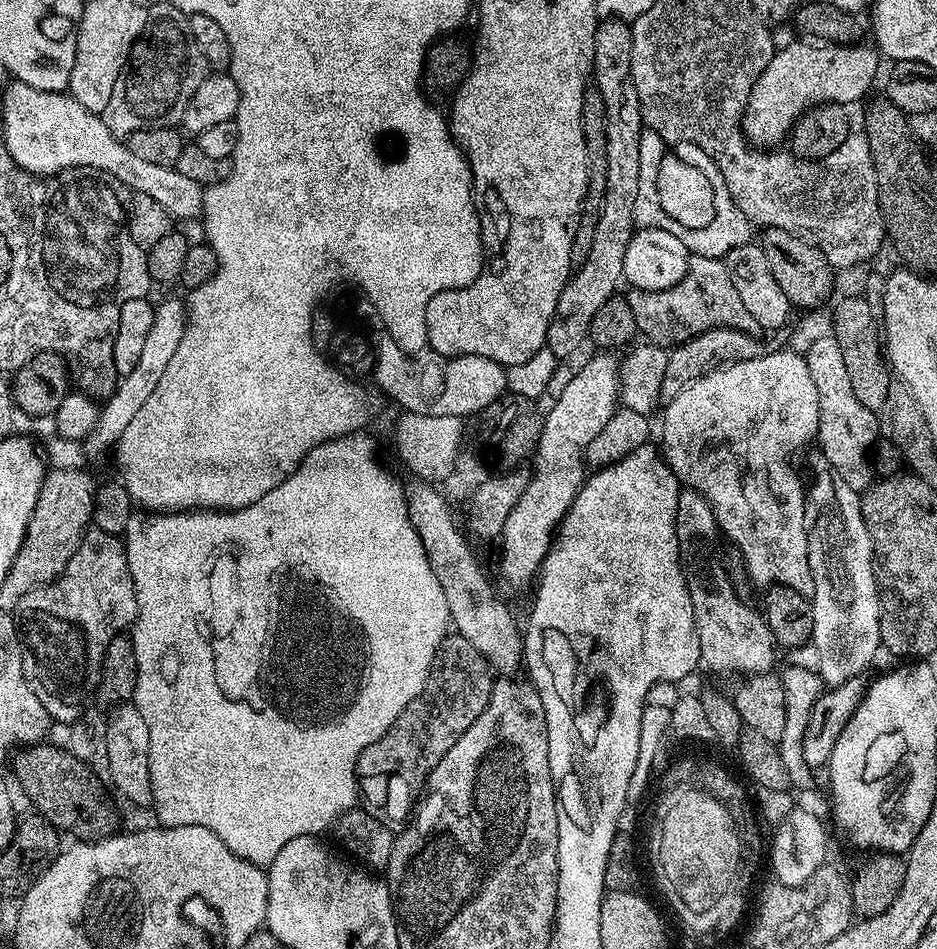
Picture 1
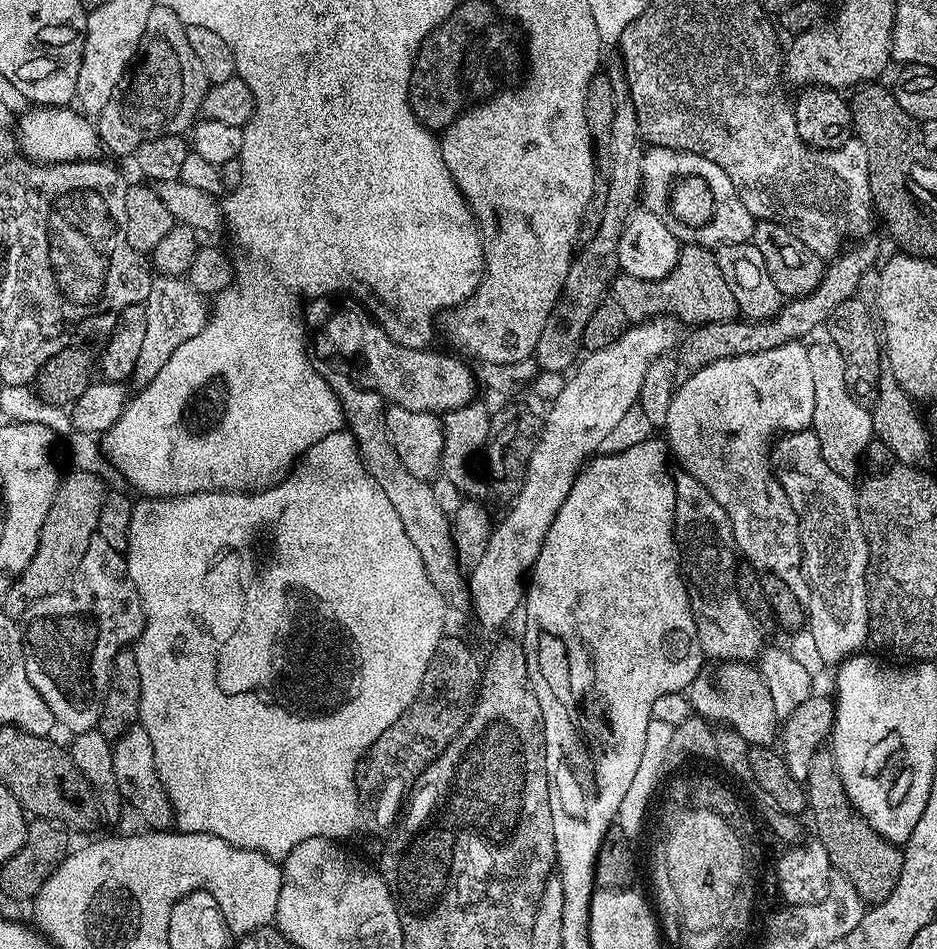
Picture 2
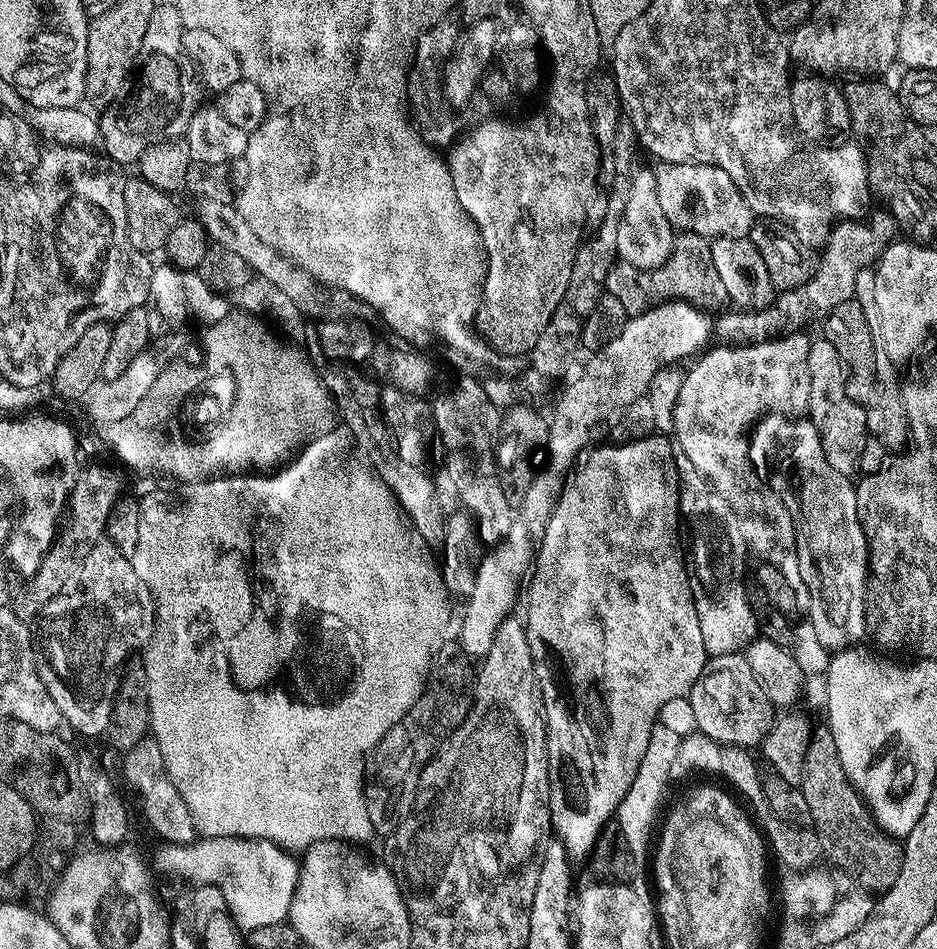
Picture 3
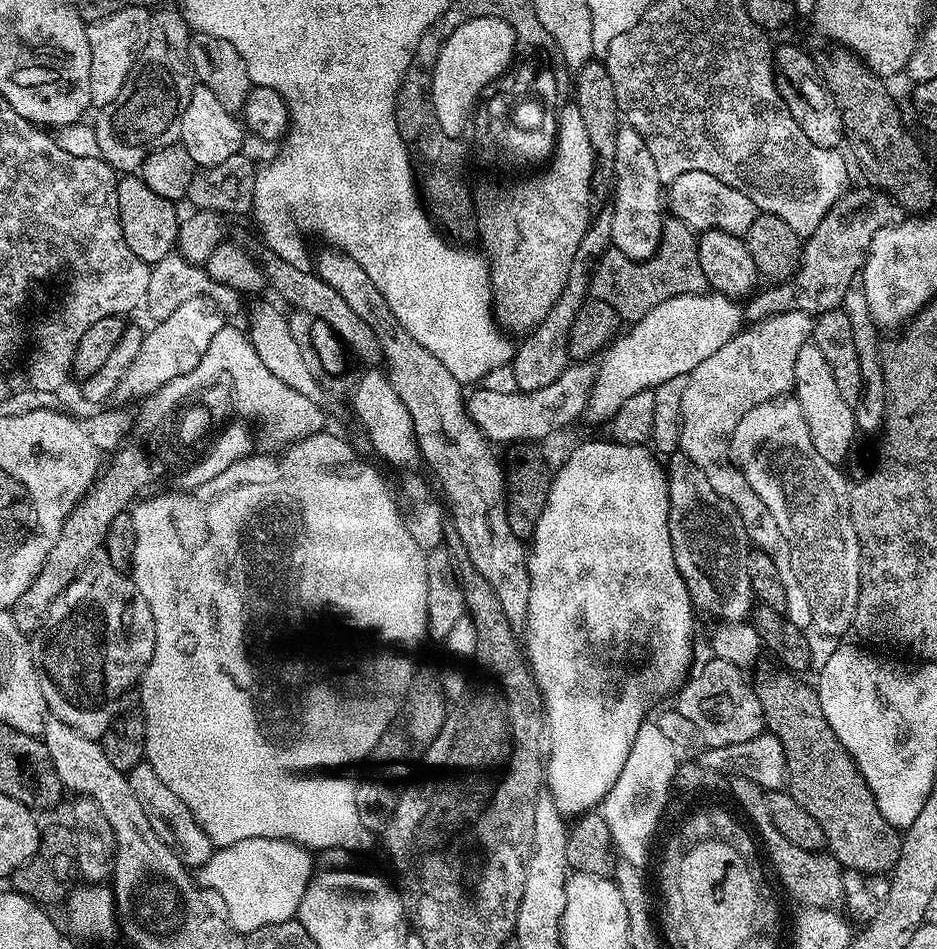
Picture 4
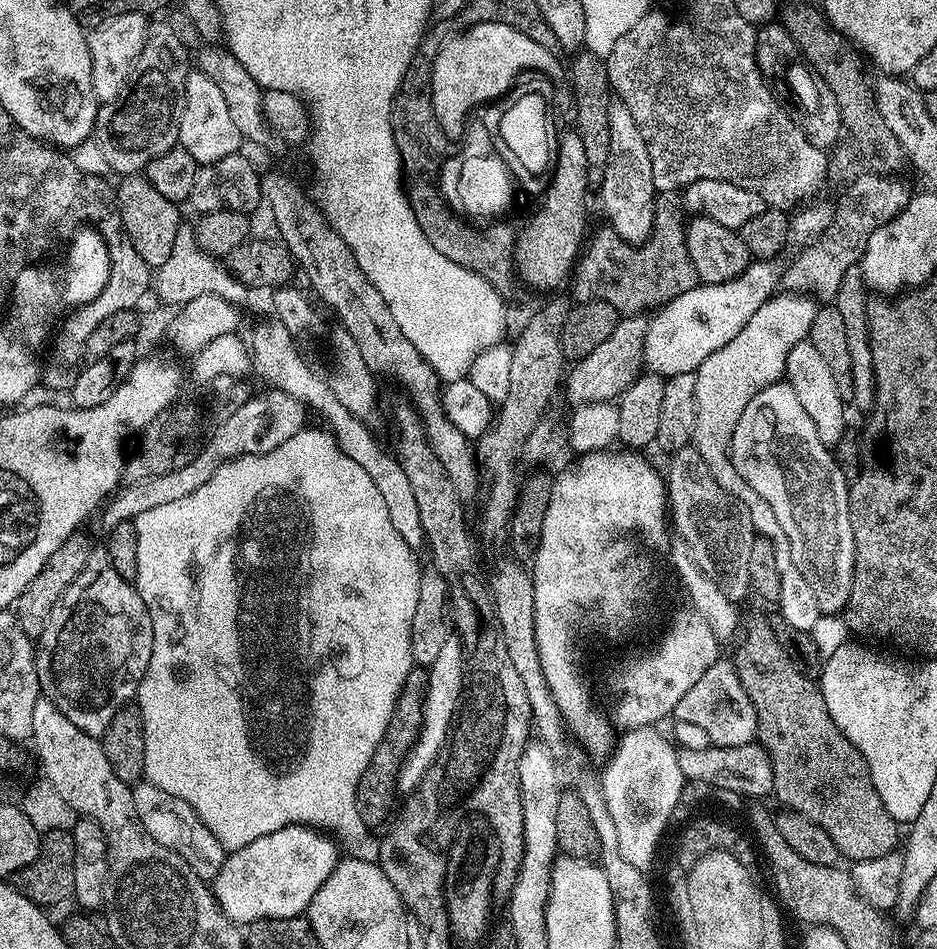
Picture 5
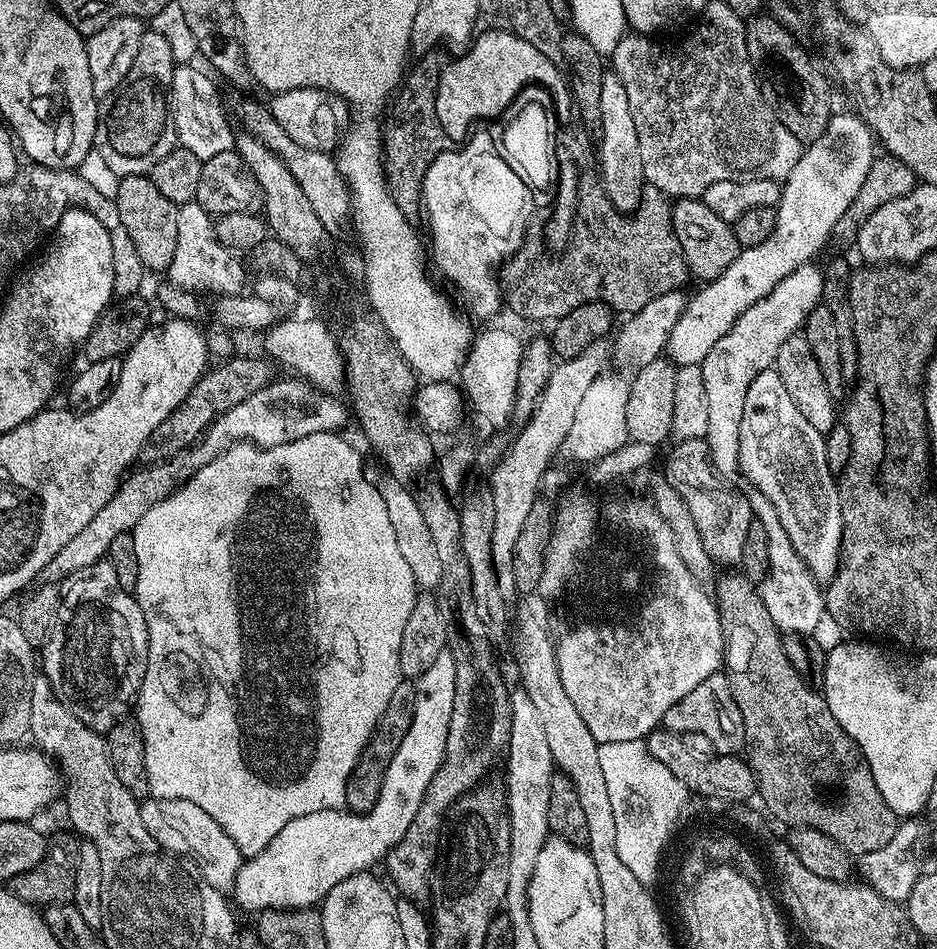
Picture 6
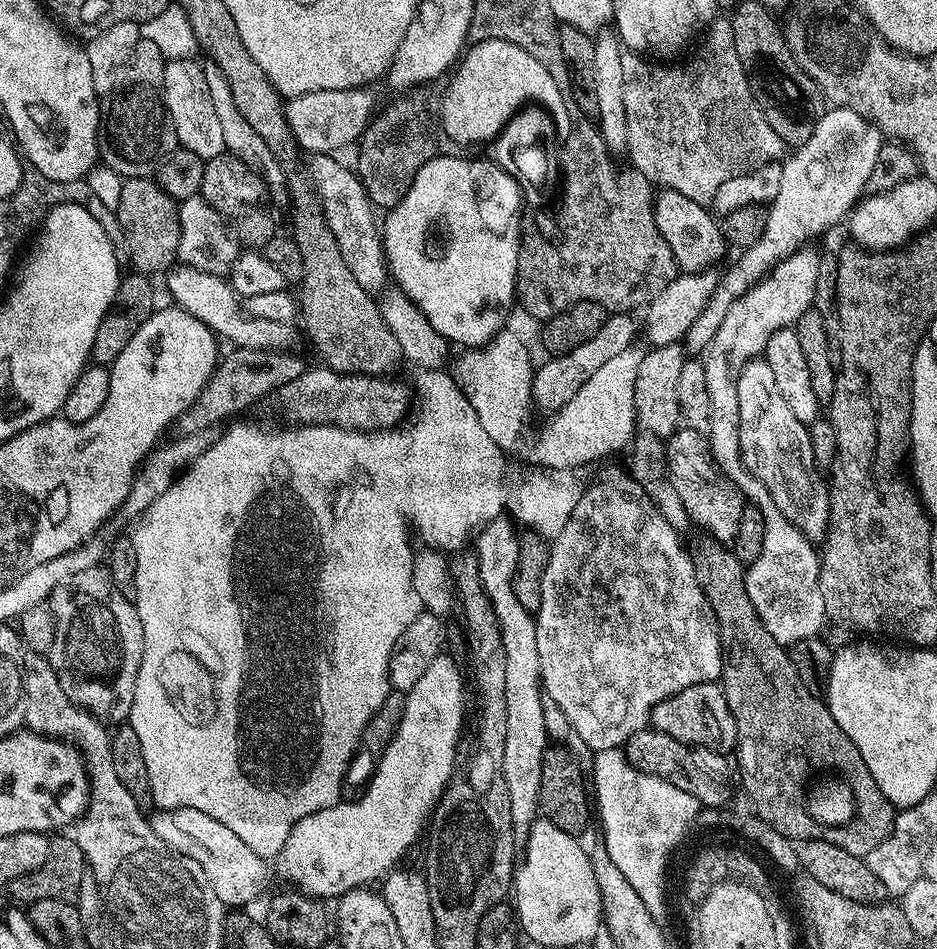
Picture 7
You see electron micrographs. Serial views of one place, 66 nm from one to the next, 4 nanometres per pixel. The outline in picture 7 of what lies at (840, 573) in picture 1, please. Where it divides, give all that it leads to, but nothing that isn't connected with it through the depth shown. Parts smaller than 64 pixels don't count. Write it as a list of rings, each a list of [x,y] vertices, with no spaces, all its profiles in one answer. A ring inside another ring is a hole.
[[[762,358],[750,361],[738,378],[738,418],[740,419],[740,459],[750,474],[770,490],[778,510],[802,530],[807,540],[823,541],[828,534],[830,494],[828,480],[818,463],[809,425],[798,422],[774,382],[774,373]]]

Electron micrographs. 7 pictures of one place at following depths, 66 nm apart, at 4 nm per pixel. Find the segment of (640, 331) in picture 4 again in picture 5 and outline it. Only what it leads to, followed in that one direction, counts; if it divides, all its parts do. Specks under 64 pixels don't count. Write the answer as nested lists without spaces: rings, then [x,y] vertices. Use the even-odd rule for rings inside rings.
[[[768,258],[753,259],[738,278],[721,284],[697,283],[695,288],[686,290],[686,294],[678,294],[678,298],[665,304],[648,320],[648,332],[644,336],[643,367],[649,373],[659,374],[665,378],[674,374],[695,372],[700,368],[702,362],[706,362],[706,358],[710,358],[714,350],[722,350],[722,346],[726,346],[726,342],[730,342],[730,338],[734,338],[734,334],[738,334],[738,330],[742,330],[742,326],[746,326],[746,322],[750,322],[750,318],[754,318],[754,314],[758,314],[760,307],[771,300],[780,288],[782,268],[781,265],[772,263],[776,262]]]

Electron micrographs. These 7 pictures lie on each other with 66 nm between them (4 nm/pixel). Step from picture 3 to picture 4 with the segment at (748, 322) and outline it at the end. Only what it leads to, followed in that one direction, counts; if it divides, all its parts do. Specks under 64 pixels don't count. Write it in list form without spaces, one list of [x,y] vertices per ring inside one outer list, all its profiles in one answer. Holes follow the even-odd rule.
[[[849,187],[844,196],[834,202],[826,218],[818,222],[818,230],[814,230],[814,234],[803,241],[800,264],[792,279],[773,283],[765,292],[757,291],[747,301],[748,308],[746,304],[743,309],[745,321],[764,320],[780,312],[819,314],[843,305],[846,290],[849,290],[854,274],[862,272],[870,242],[874,242],[874,234],[878,234],[878,230],[882,230],[887,224],[897,224],[906,218],[905,209],[900,207],[895,197],[879,188],[863,187]]]

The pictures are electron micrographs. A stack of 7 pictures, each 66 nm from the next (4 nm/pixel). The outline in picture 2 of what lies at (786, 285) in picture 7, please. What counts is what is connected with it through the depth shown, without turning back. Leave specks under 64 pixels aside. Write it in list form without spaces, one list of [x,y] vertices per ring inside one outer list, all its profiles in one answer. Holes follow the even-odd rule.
[[[797,342],[762,350],[762,354],[742,354],[738,358],[722,358],[702,370],[691,373],[688,380],[672,393],[670,410],[664,419],[662,431],[674,460],[688,472],[726,510],[732,523],[732,539],[739,555],[749,560],[767,575],[782,578],[798,598],[807,601],[812,593],[804,577],[804,551],[800,549],[800,523],[798,514],[782,490],[780,480],[772,471],[770,442],[768,439],[781,434],[803,432],[811,425],[814,414],[814,377],[810,371],[808,344]]]

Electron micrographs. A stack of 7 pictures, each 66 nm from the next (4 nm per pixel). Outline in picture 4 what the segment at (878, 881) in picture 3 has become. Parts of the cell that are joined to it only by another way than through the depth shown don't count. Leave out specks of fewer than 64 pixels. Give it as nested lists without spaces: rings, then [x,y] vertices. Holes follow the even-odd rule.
[[[776,668],[762,669],[756,680],[754,676],[754,687],[764,711],[767,731],[774,733],[784,747],[788,767],[787,791],[803,806],[806,814],[810,814],[810,818],[822,826],[822,834],[826,834],[827,851],[836,858],[842,869],[853,868],[865,874],[891,873],[900,857],[901,833],[890,822],[886,822],[886,818],[882,818],[882,810],[878,810],[878,802],[870,786],[866,786],[866,778],[862,778],[846,746],[838,742],[838,734],[830,730],[830,722],[826,722],[826,714],[822,714],[817,689],[813,685],[811,688],[803,684],[799,675]]]

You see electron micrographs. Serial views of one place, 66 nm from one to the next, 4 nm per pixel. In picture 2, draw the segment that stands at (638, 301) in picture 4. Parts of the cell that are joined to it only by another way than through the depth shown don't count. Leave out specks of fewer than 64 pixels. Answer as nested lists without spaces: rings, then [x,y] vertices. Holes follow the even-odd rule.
[[[684,244],[670,274],[660,280],[617,275],[612,281],[610,298],[622,306],[629,322],[668,315],[677,316],[687,326],[699,326],[735,320],[738,316],[734,294],[730,294],[730,286],[726,286],[726,278],[722,278],[722,270],[718,270],[715,251],[701,244]]]

